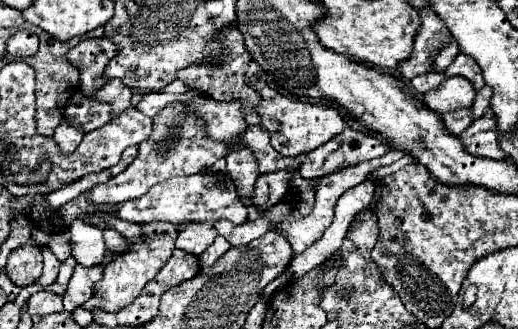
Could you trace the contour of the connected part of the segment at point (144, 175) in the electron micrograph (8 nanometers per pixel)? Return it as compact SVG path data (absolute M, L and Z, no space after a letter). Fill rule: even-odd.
M172 102L160 114L156 114L152 118L152 136L138 146L136 160L106 184L94 186L88 192L88 200L94 204L120 204L126 200L134 200L144 196L158 182L164 182L172 176L198 174L202 172L202 168L210 168L218 158L230 154L230 148L226 148L226 144L218 144L218 140L210 140L210 136L206 136L206 124L202 124L200 116L180 110L182 102Z

